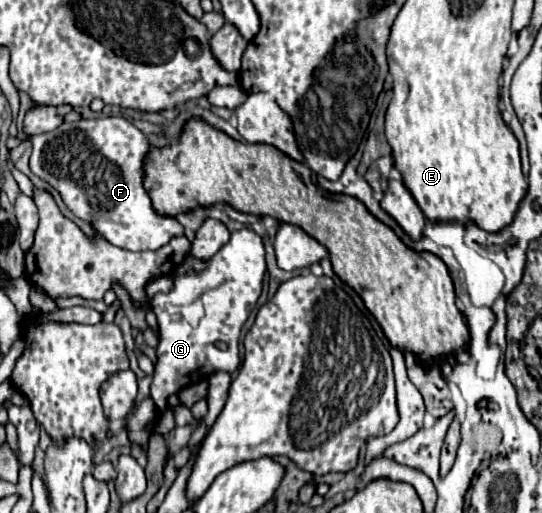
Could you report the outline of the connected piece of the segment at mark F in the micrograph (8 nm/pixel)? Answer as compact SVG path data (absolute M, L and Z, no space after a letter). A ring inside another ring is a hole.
M124 117L62 123L50 133L32 137L32 147L30 169L58 189L68 209L88 221L112 245L130 251L148 251L160 249L172 237L184 235L178 219L160 217L152 211L140 179L140 167L150 143Z

